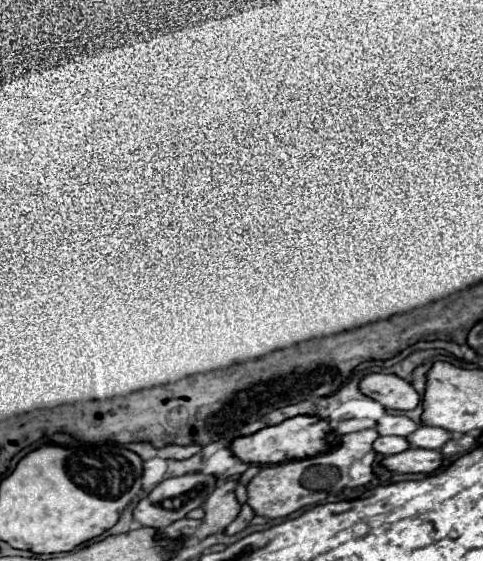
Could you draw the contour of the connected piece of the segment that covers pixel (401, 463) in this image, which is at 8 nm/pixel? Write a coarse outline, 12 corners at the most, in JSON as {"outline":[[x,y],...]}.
{"outline":[[410,447],[380,461],[396,473],[434,473],[440,451]]}

